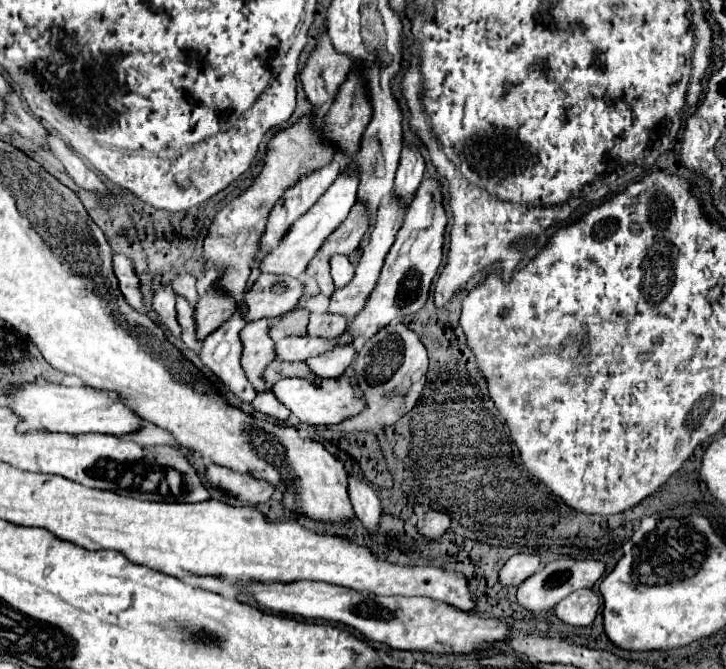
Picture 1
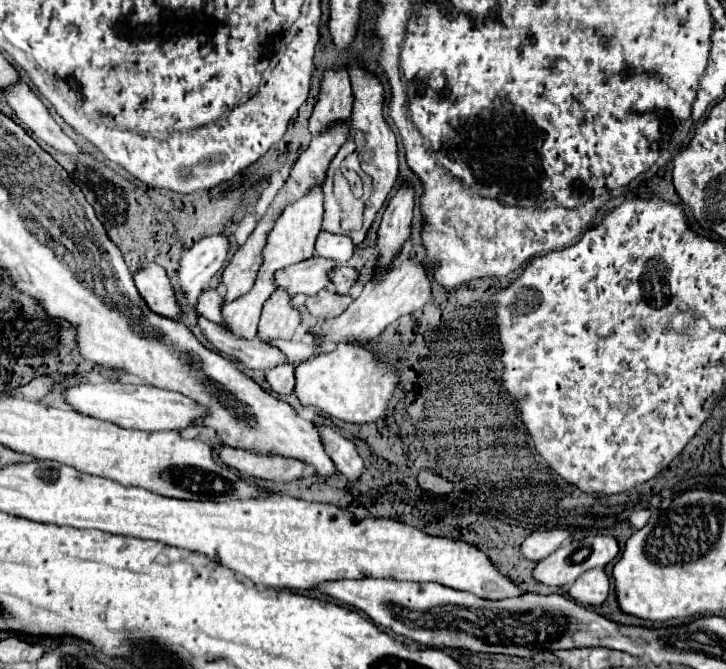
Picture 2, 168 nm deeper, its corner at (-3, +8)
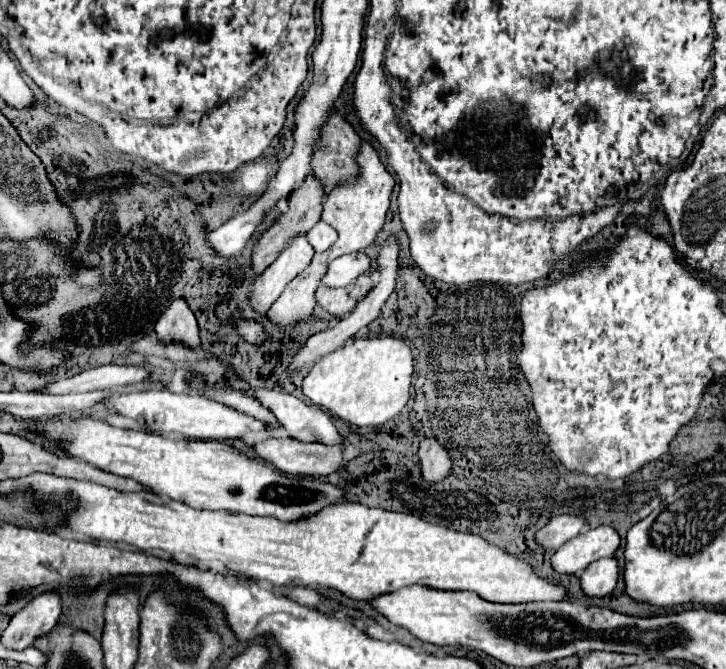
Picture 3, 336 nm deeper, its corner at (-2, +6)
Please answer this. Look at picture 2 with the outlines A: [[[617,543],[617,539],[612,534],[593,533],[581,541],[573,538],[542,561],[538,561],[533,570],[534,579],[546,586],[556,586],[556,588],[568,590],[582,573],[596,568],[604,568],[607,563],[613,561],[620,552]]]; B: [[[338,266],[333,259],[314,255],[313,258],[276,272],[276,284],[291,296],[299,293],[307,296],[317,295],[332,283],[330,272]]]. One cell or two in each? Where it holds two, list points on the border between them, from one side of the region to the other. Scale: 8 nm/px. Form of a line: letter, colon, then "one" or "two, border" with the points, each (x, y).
A: one
B: one

